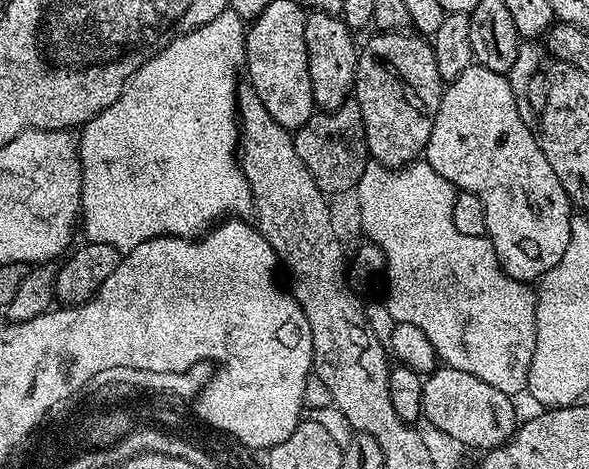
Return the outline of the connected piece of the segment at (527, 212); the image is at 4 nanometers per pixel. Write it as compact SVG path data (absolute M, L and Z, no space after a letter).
M472 63L460 76L445 86L442 94L442 102L438 108L438 113L434 117L432 135L426 144L424 159L430 164L432 171L436 171L436 175L444 175L444 179L448 179L459 190L474 193L481 199L482 206L484 207L484 215L486 216L486 236L490 238L490 242L494 245L498 262L502 265L503 271L517 281L534 283L552 267L556 267L556 263L560 263L560 255L564 255L564 251L568 251L572 206L570 204L570 196L564 191L560 179L556 179L556 171L552 171L552 163L548 163L548 159L544 155L535 130L533 133L526 126L526 121L522 118L522 113L518 110L518 105L520 105L520 101L512 91L509 76L497 73L496 71L488 71L488 67Z

